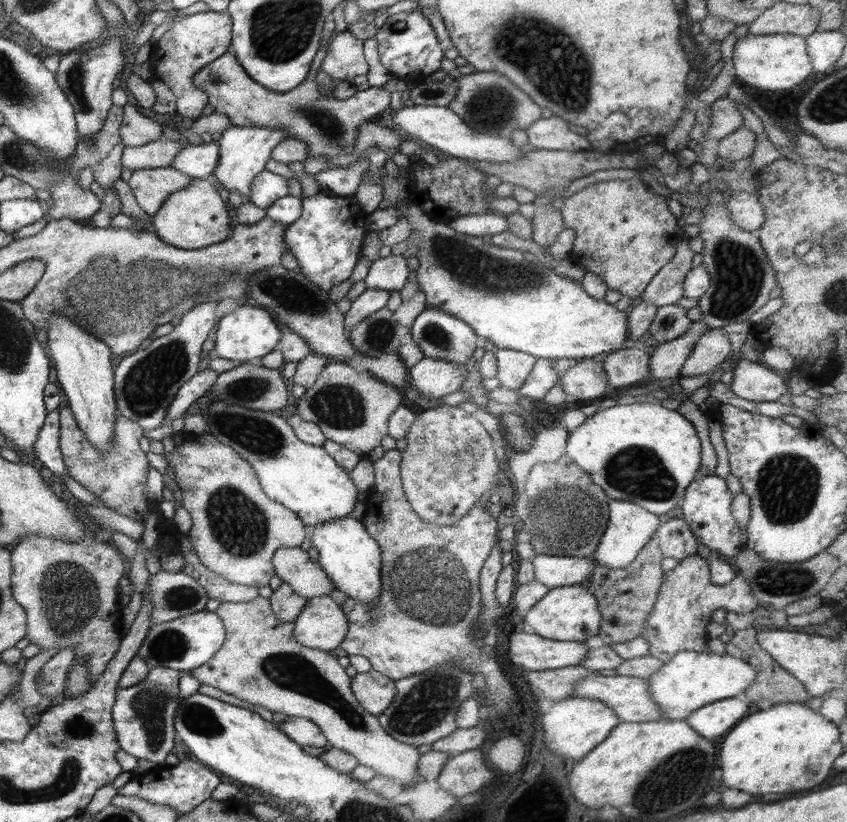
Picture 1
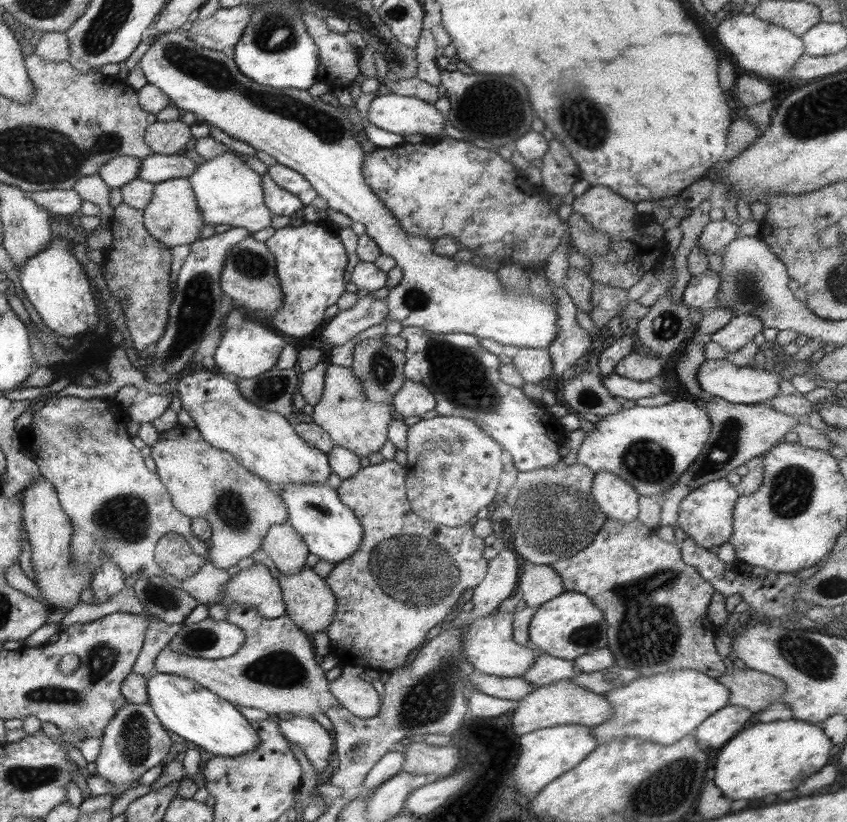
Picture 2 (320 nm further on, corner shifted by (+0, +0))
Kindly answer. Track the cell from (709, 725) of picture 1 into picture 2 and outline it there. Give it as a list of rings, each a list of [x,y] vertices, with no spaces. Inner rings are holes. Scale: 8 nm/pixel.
[[[725,705],[708,716],[693,730],[693,737],[699,742],[707,742],[711,748],[721,748],[735,732],[743,730],[745,722],[751,718],[751,711],[741,706]]]

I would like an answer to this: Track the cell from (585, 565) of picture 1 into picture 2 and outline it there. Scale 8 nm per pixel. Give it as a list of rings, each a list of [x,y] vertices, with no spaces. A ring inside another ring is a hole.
[[[533,564],[527,568],[522,572],[517,588],[525,606],[535,609],[563,593],[563,583],[550,565]]]

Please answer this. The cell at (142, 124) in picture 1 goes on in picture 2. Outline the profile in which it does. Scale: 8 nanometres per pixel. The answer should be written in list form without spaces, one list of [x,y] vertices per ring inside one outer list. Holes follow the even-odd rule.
[[[178,119],[169,122],[155,121],[147,126],[144,143],[153,153],[169,156],[184,150],[191,137],[189,126]]]

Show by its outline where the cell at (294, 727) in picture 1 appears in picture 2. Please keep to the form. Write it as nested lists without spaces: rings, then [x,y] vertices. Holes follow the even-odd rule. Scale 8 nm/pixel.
[[[278,716],[276,723],[283,738],[301,750],[315,769],[317,778],[323,781],[329,773],[327,756],[333,748],[333,735],[309,717]]]

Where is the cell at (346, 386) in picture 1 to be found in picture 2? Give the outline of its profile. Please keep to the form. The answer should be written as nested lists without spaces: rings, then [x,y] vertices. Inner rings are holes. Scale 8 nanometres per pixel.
[[[327,365],[324,386],[319,402],[313,406],[312,420],[329,436],[334,446],[345,448],[355,456],[363,458],[378,452],[387,441],[387,425],[394,413],[387,402],[371,403],[362,393],[361,383],[350,368]]]

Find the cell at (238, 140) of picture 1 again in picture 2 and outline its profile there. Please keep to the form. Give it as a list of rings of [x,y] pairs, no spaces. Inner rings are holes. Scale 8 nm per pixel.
[[[225,152],[204,161],[186,178],[194,192],[195,202],[204,226],[227,224],[241,227],[251,234],[271,224],[271,211],[265,206],[260,175],[255,174],[235,152]]]

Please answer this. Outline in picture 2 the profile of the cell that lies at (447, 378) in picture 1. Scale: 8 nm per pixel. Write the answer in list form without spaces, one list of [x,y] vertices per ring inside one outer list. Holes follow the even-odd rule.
[[[404,380],[401,388],[391,398],[391,409],[398,418],[421,417],[434,408],[434,396],[419,383]]]

